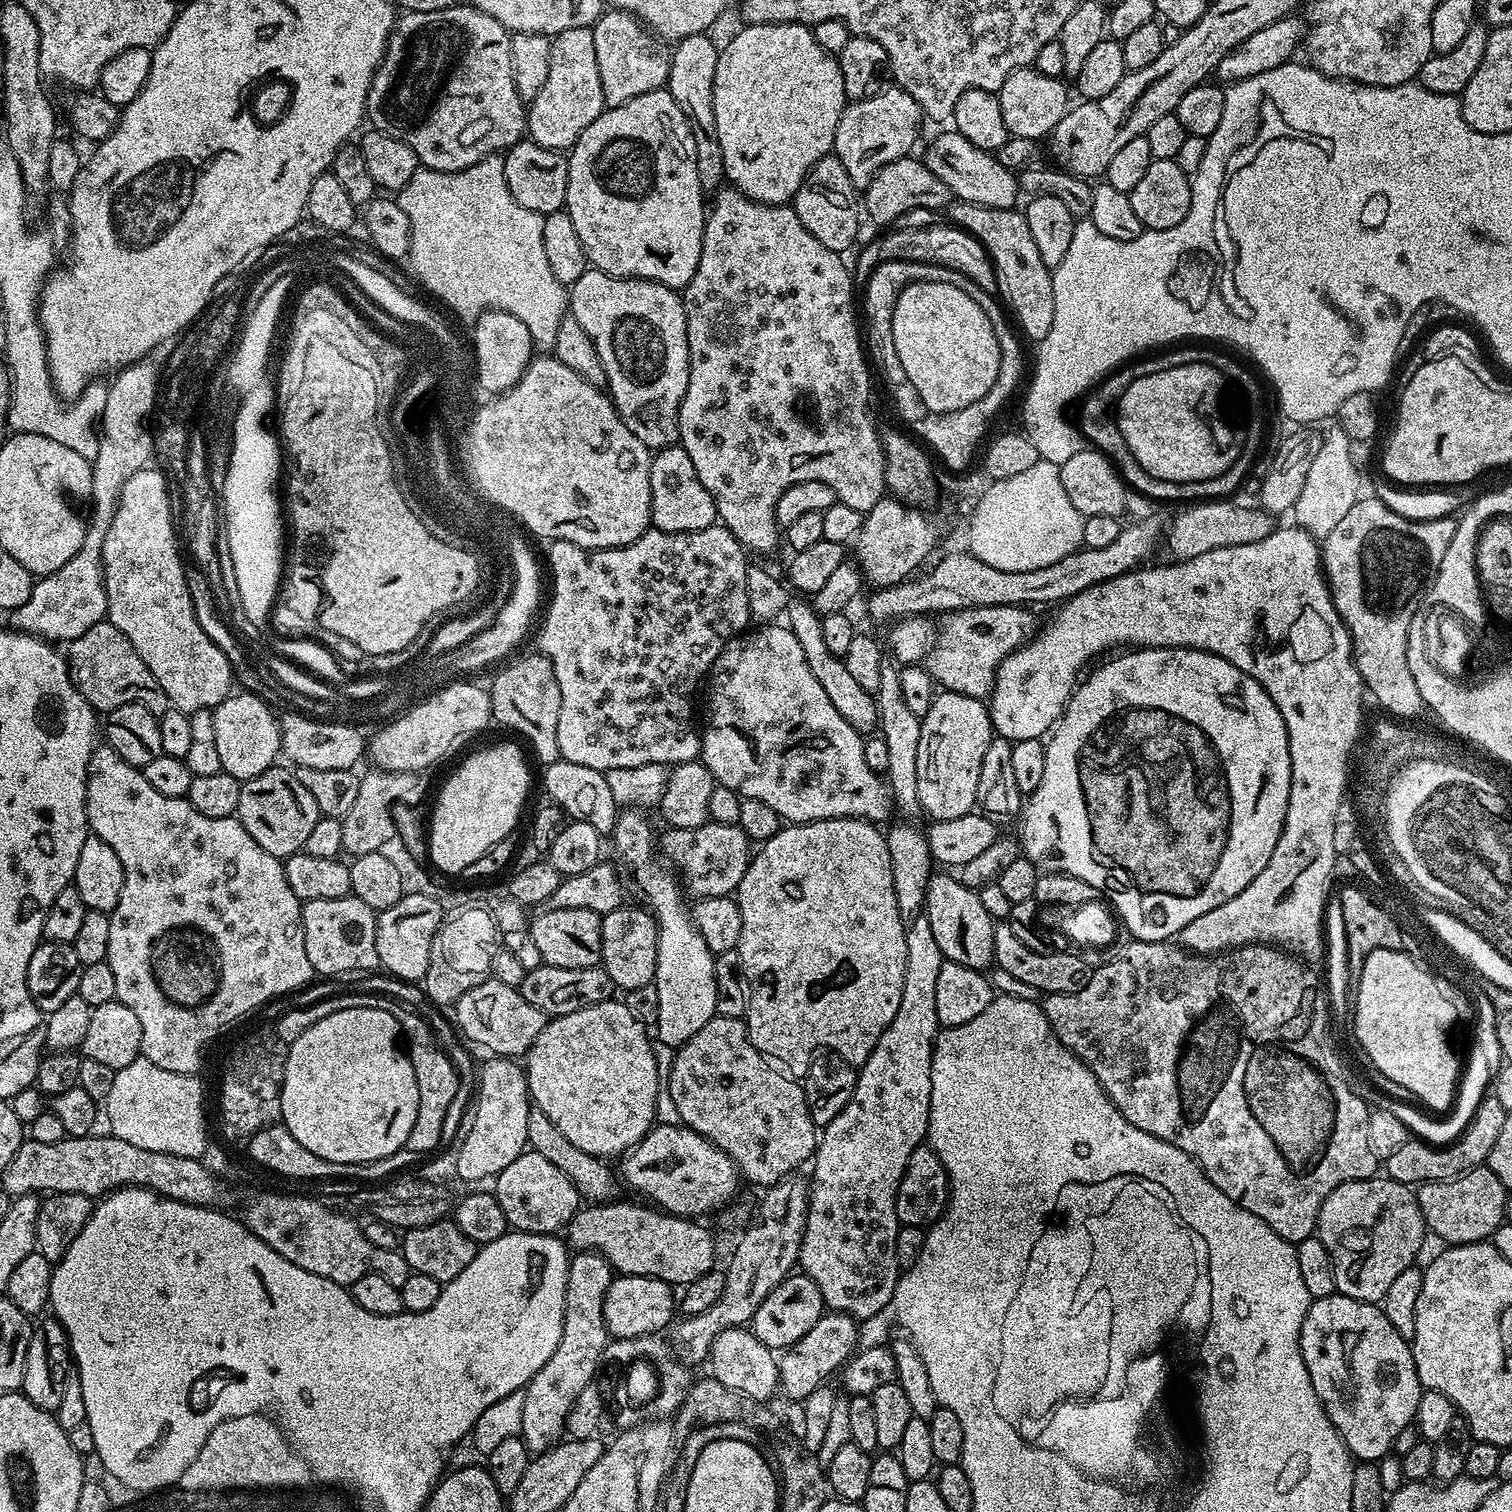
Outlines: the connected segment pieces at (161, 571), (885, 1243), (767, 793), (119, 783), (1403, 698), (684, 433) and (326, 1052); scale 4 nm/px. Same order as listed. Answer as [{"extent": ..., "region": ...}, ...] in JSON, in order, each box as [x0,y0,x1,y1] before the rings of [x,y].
[{"extent":[102,466,234,714],"region":[[[156,466],[139,468],[128,479],[126,486],[122,486],[120,499],[116,501],[116,513],[110,522],[110,530],[106,530],[106,542],[102,542],[104,585],[106,586],[106,598],[108,599],[108,614],[106,619],[109,624],[114,625],[118,630],[122,630],[122,634],[126,634],[126,638],[130,638],[130,646],[134,646],[134,650],[138,650],[138,658],[142,658],[142,662],[146,662],[146,666],[150,666],[150,674],[154,674],[154,678],[158,678],[158,686],[162,686],[169,705],[180,712],[191,714],[203,708],[219,709],[233,691],[234,673],[230,662],[226,658],[226,654],[222,654],[222,650],[218,650],[218,646],[214,646],[214,642],[210,642],[210,638],[206,638],[202,626],[198,626],[198,618],[194,614],[194,606],[190,602],[186,564],[180,561],[180,550],[182,554],[182,548],[180,544],[179,546],[176,545],[176,532],[178,536],[178,528],[175,523],[172,525],[172,504],[168,501],[168,487],[170,487],[169,481],[166,479],[164,473],[160,471],[159,467]]]},{"extent":[798,824,945,1321],"region":[[[896,824],[892,829],[887,829],[886,839],[890,850],[894,894],[898,898],[898,910],[906,934],[906,978],[902,982],[902,1002],[898,1002],[898,1014],[894,1014],[894,1022],[886,1026],[866,1062],[859,1065],[850,1102],[846,1102],[842,1114],[838,1114],[838,1118],[834,1118],[834,1122],[830,1122],[819,1133],[811,1161],[808,1213],[798,1261],[799,1271],[818,1286],[825,1307],[829,1311],[846,1313],[857,1321],[868,1320],[889,1304],[902,1275],[894,1250],[898,1230],[902,1227],[896,1213],[896,1195],[906,1162],[910,1162],[910,1154],[914,1154],[914,1150],[925,1143],[928,1135],[932,1046],[941,1031],[938,1014],[934,1010],[934,993],[938,970],[942,970],[945,958],[938,950],[934,930],[930,930],[930,922],[924,912],[928,882],[934,875],[928,838],[921,829],[919,832],[908,824]]]},{"extent":[699,626,894,824],"region":[[[760,626],[757,632],[749,631],[747,635],[736,636],[721,648],[718,658],[712,664],[712,670],[706,677],[708,708],[712,713],[708,716],[708,725],[702,728],[699,759],[708,767],[716,784],[734,790],[743,799],[758,798],[758,802],[766,802],[766,806],[770,806],[770,810],[774,810],[780,815],[781,821],[809,824],[815,820],[833,820],[834,818],[850,816],[869,822],[881,822],[880,820],[886,819],[891,812],[894,812],[892,790],[882,779],[881,773],[872,772],[866,766],[865,737],[856,732],[850,726],[850,722],[846,722],[846,718],[842,718],[842,714],[838,714],[838,710],[834,710],[834,706],[830,706],[830,698],[826,698],[826,690],[822,690],[818,678],[814,678],[814,674],[810,674],[810,666],[806,662],[798,638],[794,638],[794,634],[787,626],[772,627],[776,626]]]},{"extent":[86,746,314,1076],"region":[[[97,746],[92,752],[88,767],[88,785],[86,786],[86,814],[91,835],[102,838],[106,846],[118,854],[118,862],[122,862],[124,885],[118,898],[118,906],[110,914],[110,950],[108,965],[114,970],[114,990],[116,999],[122,1001],[138,1018],[142,1026],[142,1055],[154,1066],[162,1066],[162,1070],[174,1070],[187,1076],[199,1073],[200,1059],[204,1056],[204,1047],[223,1030],[227,1024],[235,1022],[239,1016],[252,1012],[255,1008],[263,1009],[269,1000],[295,993],[305,986],[311,985],[314,973],[310,966],[310,958],[306,958],[306,942],[304,941],[304,923],[300,909],[302,901],[290,890],[290,882],[286,882],[286,874],[281,857],[270,854],[246,834],[240,821],[226,818],[206,818],[206,814],[198,814],[187,798],[166,798],[166,794],[158,794],[150,782],[146,782],[141,769],[130,766],[114,750],[107,746]]]},{"extent":[1322,496,1457,718],"region":[[[1372,496],[1360,498],[1350,507],[1342,522],[1322,540],[1322,567],[1332,592],[1332,601],[1348,627],[1352,636],[1352,657],[1356,660],[1356,670],[1363,687],[1372,691],[1372,696],[1396,718],[1416,716],[1422,712],[1422,701],[1418,685],[1410,674],[1410,662],[1406,662],[1406,642],[1410,622],[1422,608],[1422,597],[1436,576],[1442,557],[1454,538],[1457,521],[1452,518],[1443,520],[1407,520],[1394,510],[1386,507],[1383,499]]]},{"extent":[679,186,885,552],"region":[[[731,186],[721,187],[710,200],[710,211],[704,221],[702,254],[698,258],[698,270],[694,278],[682,289],[684,313],[686,314],[686,342],[688,343],[688,385],[680,404],[679,443],[690,454],[694,470],[698,470],[698,482],[706,486],[710,498],[714,498],[719,523],[734,534],[745,549],[756,552],[772,552],[776,548],[776,507],[778,498],[790,486],[817,480],[841,493],[860,492],[858,507],[867,514],[880,500],[885,499],[884,445],[881,433],[868,413],[868,366],[866,348],[860,345],[862,332],[856,329],[856,312],[852,309],[852,284],[854,276],[844,265],[845,257],[838,252],[826,250],[814,234],[802,226],[795,207],[788,204],[763,204],[751,200],[743,192]]]},{"extent":[284,1009,418,1164],"region":[[[363,1009],[360,1012],[340,1012],[340,1016],[329,1016],[324,1024],[316,1024],[296,1048],[292,1048],[292,1060],[288,1060],[288,1088],[284,1088],[284,1116],[288,1116],[288,1124],[292,1124],[292,1132],[312,1148],[312,1152],[320,1152],[320,1156],[328,1156],[328,1160],[353,1160],[358,1164],[374,1162],[386,1158],[403,1149],[408,1142],[410,1126],[414,1126],[414,1114],[418,1114],[418,1082],[414,1078],[414,1066],[408,1060],[408,1053],[396,1041],[401,1035],[400,1026],[386,1009]]]}]

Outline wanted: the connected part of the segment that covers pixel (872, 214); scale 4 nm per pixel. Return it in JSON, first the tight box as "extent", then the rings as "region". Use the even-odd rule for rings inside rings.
{"extent":[862,155,954,226],"region":[[[911,155],[903,156],[900,160],[895,160],[886,166],[882,166],[882,170],[878,170],[878,174],[874,174],[874,178],[862,192],[862,208],[866,213],[867,219],[869,216],[876,224],[888,224],[884,226],[892,226],[899,221],[896,220],[899,216],[904,216],[907,212],[914,211],[915,208],[940,208],[940,210],[944,210],[947,209],[949,204],[953,203],[954,197],[946,186],[946,182],[942,182],[942,178],[935,176],[924,165],[923,159],[912,159]]]}

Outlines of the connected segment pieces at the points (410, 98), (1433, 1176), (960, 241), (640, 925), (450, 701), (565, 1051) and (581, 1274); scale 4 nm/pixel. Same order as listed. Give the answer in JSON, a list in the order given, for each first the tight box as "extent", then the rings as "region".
[{"extent":[367,6,528,172],"region":[[[457,6],[446,10],[434,10],[433,12],[409,12],[397,19],[391,36],[388,37],[388,48],[384,51],[384,59],[376,67],[376,73],[372,79],[372,85],[368,91],[367,119],[372,120],[371,127],[378,132],[390,134],[390,138],[398,138],[414,150],[417,161],[423,167],[433,168],[439,172],[457,172],[466,170],[477,164],[482,158],[493,154],[503,153],[520,143],[528,126],[528,113],[526,101],[520,97],[514,82],[514,66],[512,65],[512,33],[502,26],[490,14],[471,6]]]},{"extent":[1386,1095,1508,1186],"region":[[[1485,1095],[1467,1128],[1448,1142],[1453,1144],[1448,1144],[1445,1148],[1435,1148],[1424,1140],[1409,1138],[1406,1146],[1401,1146],[1394,1154],[1390,1154],[1386,1161],[1387,1179],[1397,1180],[1398,1183],[1409,1186],[1419,1186],[1431,1180],[1453,1180],[1463,1172],[1481,1167],[1487,1161],[1490,1150],[1494,1150],[1494,1142],[1502,1130],[1502,1122],[1506,1122],[1508,1115],[1508,1111],[1502,1106],[1502,1102],[1498,1102],[1496,1096]]]},{"extent":[854,223,996,292],"region":[[[951,223],[932,224],[929,228],[900,228],[893,227],[885,236],[872,240],[856,256],[856,268],[854,264],[854,276],[857,281],[864,282],[876,267],[881,266],[887,260],[909,260],[910,262],[934,263],[937,266],[949,267],[952,271],[958,271],[970,278],[986,292],[996,292],[996,271],[992,265],[992,259],[980,241],[974,239],[963,228],[957,228]]]},{"extent":[600,906,660,992],"region":[[[625,906],[603,913],[600,917],[600,929],[602,930],[600,964],[606,970],[606,974],[610,974],[617,989],[629,992],[638,990],[638,986],[646,986],[655,981],[660,931],[656,929],[656,917],[647,907]]]},{"extent":[366,682,492,774],"region":[[[456,682],[456,684],[450,688],[447,692],[444,692],[443,695],[437,696],[435,700],[430,700],[428,704],[424,704],[424,707],[416,709],[416,712],[412,712],[411,716],[405,717],[404,720],[400,720],[398,722],[392,722],[390,720],[384,724],[385,728],[381,730],[380,733],[377,734],[376,737],[371,737],[370,743],[367,745],[366,752],[370,757],[372,755],[372,764],[378,768],[385,768],[387,772],[414,772],[417,774],[423,773],[425,770],[423,768],[428,768],[431,764],[436,764],[440,759],[443,758],[444,755],[452,756],[456,751],[459,750],[463,744],[468,744],[472,739],[475,738],[476,735],[479,734],[480,731],[483,730],[487,724],[490,724],[492,720],[492,697],[489,695],[487,691],[484,692],[479,688],[476,684],[463,684],[463,682]]]},{"extent":[526,998,662,1158],"region":[[[613,998],[574,1010],[574,1014],[549,1019],[542,1034],[538,1034],[526,1057],[531,1103],[540,1108],[578,1150],[601,1158],[623,1157],[657,1123],[656,1099],[662,1090],[662,1077],[648,1032],[645,1024],[638,1022],[619,999]]]},{"extent":[520,1251,613,1453],"region":[[[577,1251],[568,1261],[564,1325],[558,1350],[550,1354],[546,1366],[542,1366],[542,1370],[538,1370],[538,1374],[534,1374],[534,1378],[523,1389],[525,1406],[522,1410],[520,1436],[529,1453],[547,1452],[560,1443],[565,1435],[566,1414],[570,1414],[574,1398],[578,1398],[579,1392],[586,1390],[586,1386],[593,1383],[601,1371],[604,1351],[610,1343],[604,1303],[613,1279],[612,1265],[597,1251]]]}]

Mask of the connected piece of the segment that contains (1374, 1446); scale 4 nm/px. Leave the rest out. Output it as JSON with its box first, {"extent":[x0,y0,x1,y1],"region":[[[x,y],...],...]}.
{"extent":[1300,1294,1422,1462],"region":[[[1333,1294],[1313,1299],[1312,1305],[1308,1307],[1308,1313],[1302,1322],[1302,1330],[1300,1331],[1300,1353],[1306,1362],[1306,1370],[1310,1374],[1310,1382],[1314,1382],[1314,1394],[1318,1394],[1318,1398],[1330,1418],[1330,1422],[1335,1426],[1337,1434],[1340,1435],[1349,1452],[1360,1462],[1383,1461],[1382,1458],[1391,1450],[1392,1443],[1407,1430],[1408,1424],[1410,1428],[1410,1425],[1415,1421],[1416,1411],[1418,1410],[1422,1389],[1418,1378],[1418,1370],[1414,1366],[1411,1343],[1404,1340],[1402,1334],[1398,1334],[1398,1330],[1394,1330],[1394,1326],[1390,1326],[1390,1318],[1386,1318],[1383,1307],[1366,1300],[1355,1300],[1349,1296]]]}

